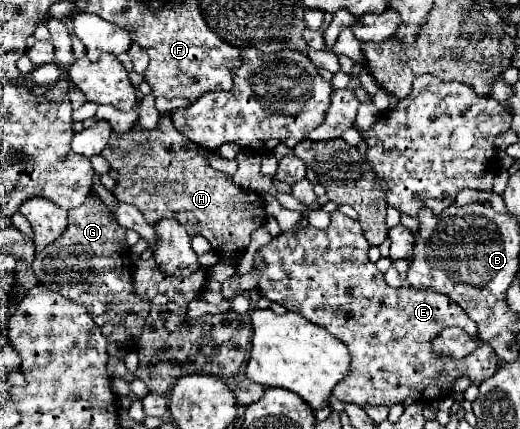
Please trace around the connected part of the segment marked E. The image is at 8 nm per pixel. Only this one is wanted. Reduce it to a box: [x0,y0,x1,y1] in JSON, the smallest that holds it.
[255,210,499,408]

